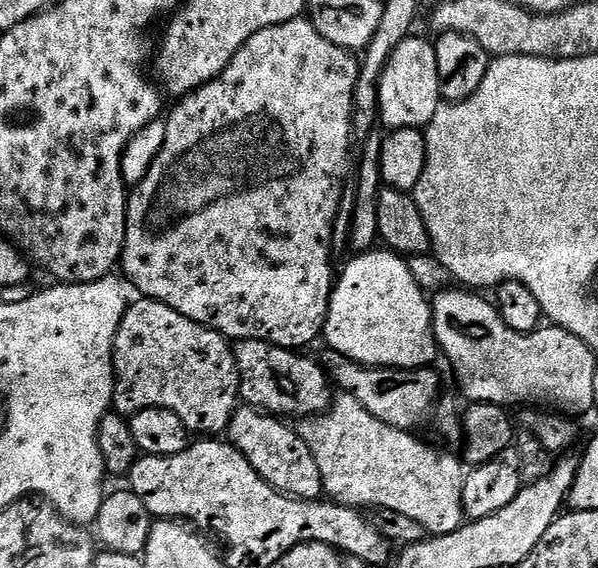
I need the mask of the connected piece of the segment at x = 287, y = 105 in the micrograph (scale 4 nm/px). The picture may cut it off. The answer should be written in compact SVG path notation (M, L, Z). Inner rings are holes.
M299 19L297 21L289 21L288 23L280 23L276 27L268 27L256 35L252 35L252 39L248 39L248 43L244 43L244 47L240 47L238 54L231 59L228 67L220 76L212 79L207 85L202 85L194 93L188 94L187 97L181 98L175 104L178 106L171 111L170 117L168 113L168 116L165 118L166 138L164 139L164 147L160 151L158 158L152 163L148 175L144 175L144 179L140 184L133 186L126 207L126 242L122 248L120 269L123 269L130 276L131 283L142 292L139 294L143 298L164 303L168 307L172 307L172 311L180 311L180 315L184 315L201 325L207 325L210 329L215 329L217 333L221 333L223 337L233 339L235 342L267 341L285 349L302 351L307 348L305 345L310 345L317 337L319 340L323 336L326 328L326 312L330 306L330 294L332 292L330 251L332 252L331 241L333 239L334 221L337 218L338 209L341 207L343 194L348 189L346 187L346 180L350 177L350 145L352 146L352 126L354 124L354 92L358 82L359 68L359 58L351 50L341 49L336 43L324 39L324 35L320 35L320 31L316 31L316 27L308 19Z

